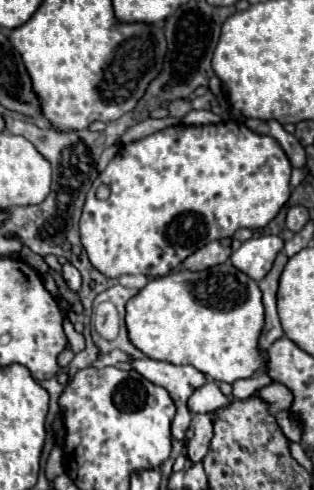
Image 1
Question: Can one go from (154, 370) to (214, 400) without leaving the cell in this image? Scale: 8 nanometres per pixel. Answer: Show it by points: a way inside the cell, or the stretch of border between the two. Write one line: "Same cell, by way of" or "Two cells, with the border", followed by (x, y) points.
Two cells, with the border (186, 404), (193, 395), (193, 392), (197, 388), (204, 386), (208, 379)

